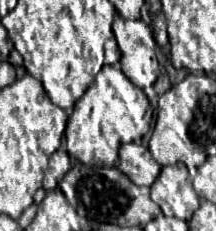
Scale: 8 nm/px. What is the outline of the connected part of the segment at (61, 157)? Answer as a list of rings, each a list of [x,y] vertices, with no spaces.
[[[59,148],[51,160],[49,160],[49,170],[45,174],[45,180],[43,180],[43,188],[45,190],[55,190],[57,184],[63,180],[63,176],[71,170],[71,158],[67,156],[67,152],[63,148]]]

